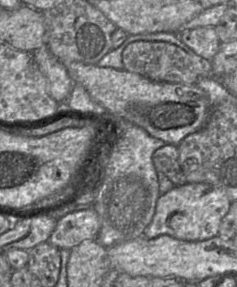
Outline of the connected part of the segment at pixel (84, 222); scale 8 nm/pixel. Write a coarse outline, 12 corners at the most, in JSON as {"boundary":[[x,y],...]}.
{"boundary":[[93,207],[67,213],[49,242],[59,249],[94,240],[101,223]]}

